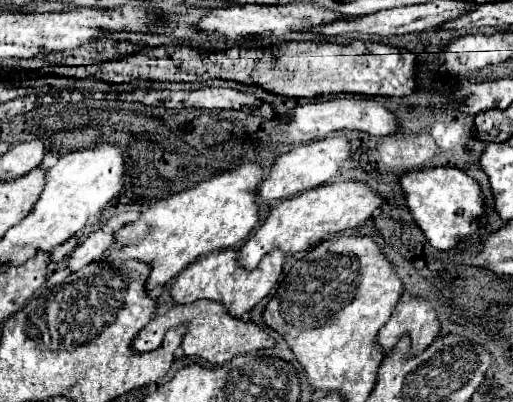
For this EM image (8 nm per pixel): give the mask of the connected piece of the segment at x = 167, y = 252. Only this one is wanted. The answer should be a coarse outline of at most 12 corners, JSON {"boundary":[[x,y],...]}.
{"boundary":[[246,162],[154,202],[100,260],[166,284],[260,224]]}

